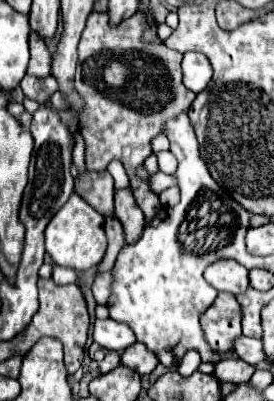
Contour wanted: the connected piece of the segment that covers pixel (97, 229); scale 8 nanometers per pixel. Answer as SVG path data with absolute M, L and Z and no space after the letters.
M78 193L62 205L62 209L50 219L46 227L46 251L60 267L70 267L76 271L86 271L96 267L106 253L106 235L104 235L104 217L90 207Z

